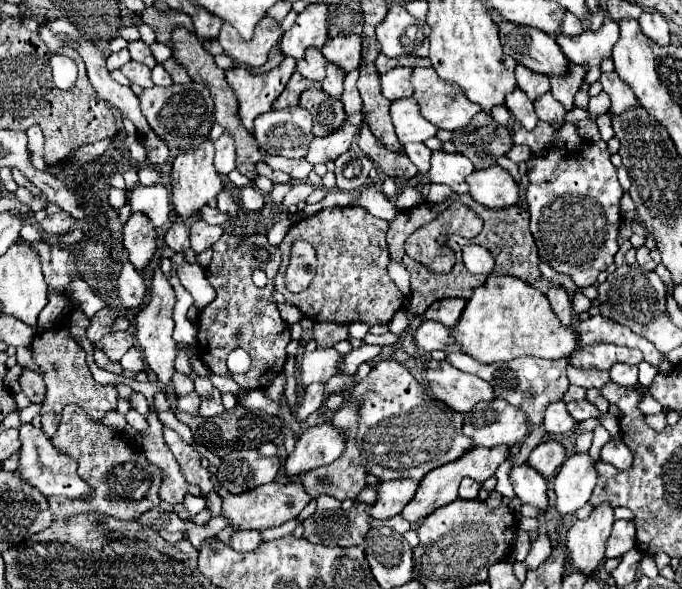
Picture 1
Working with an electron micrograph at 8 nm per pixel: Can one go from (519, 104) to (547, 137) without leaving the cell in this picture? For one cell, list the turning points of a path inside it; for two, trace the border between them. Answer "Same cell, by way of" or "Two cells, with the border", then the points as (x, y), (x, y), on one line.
Two cells, with the border (512, 121), (518, 122), (526, 131), (534, 131), (540, 121)

